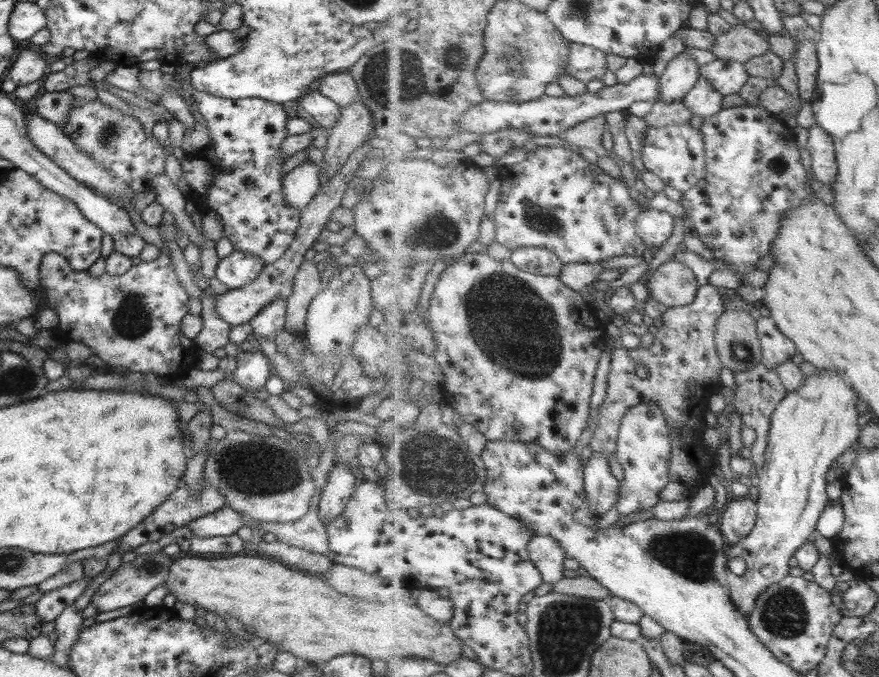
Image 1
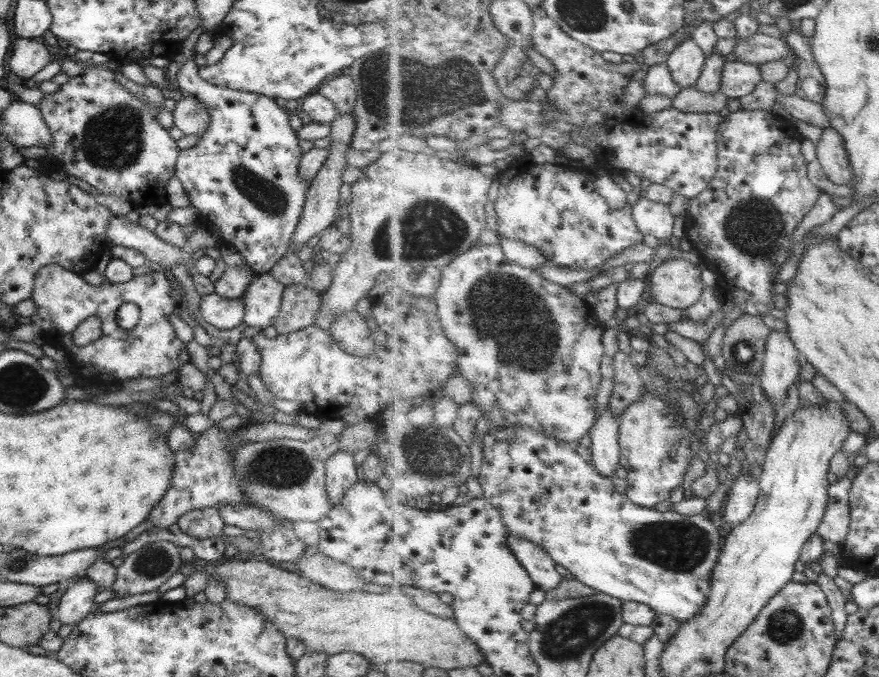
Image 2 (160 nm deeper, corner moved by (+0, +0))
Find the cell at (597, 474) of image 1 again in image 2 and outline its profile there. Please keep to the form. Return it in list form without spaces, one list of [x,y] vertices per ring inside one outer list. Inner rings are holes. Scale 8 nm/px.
[[[609,407],[598,416],[596,426],[593,426],[589,436],[598,473],[611,478],[620,466],[622,450],[619,445],[619,420]]]

